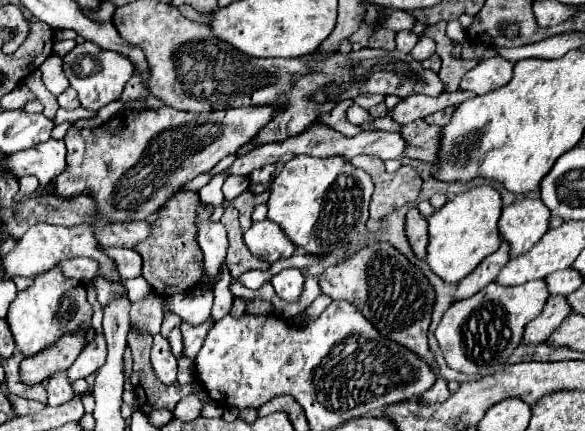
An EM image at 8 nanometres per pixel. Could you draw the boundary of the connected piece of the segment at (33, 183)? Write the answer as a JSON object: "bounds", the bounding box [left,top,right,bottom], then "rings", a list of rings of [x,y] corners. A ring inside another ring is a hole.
{"bounds":[17,176,39,200],"rings":[[[23,176],[23,180],[19,180],[21,184],[21,190],[17,194],[17,200],[23,200],[25,196],[29,196],[33,190],[39,188],[39,180],[35,176]]]}

